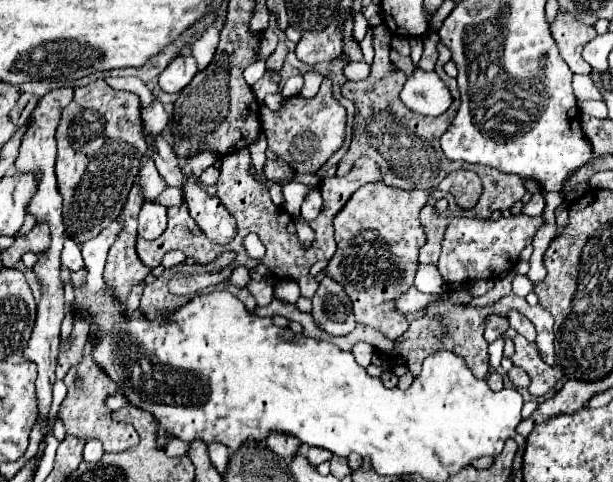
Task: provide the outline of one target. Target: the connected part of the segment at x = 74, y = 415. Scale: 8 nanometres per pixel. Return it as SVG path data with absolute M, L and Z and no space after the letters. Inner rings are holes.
M86 356L80 366L70 368L64 382L68 386L68 396L60 404L60 416L62 416L62 422L64 422L68 434L82 436L84 440L98 438L98 440L102 440L106 452L124 452L126 448L138 444L138 434L136 434L132 424L114 422L110 418L110 410L106 408L104 400L108 394L116 392L118 386L94 364L92 356ZM74 380L80 380L80 388L74 388Z

